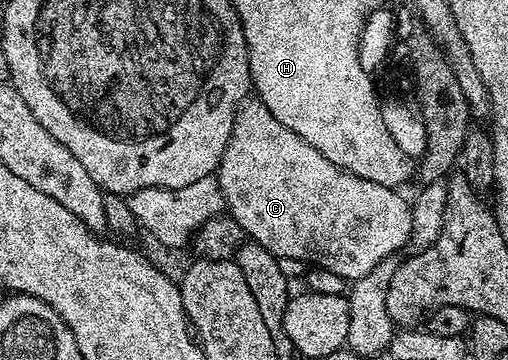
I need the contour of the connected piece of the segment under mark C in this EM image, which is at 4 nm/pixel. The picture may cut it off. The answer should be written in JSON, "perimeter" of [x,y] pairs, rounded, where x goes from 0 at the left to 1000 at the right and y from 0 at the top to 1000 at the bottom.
{"perimeter":[[[486,278],[470,292],[457,344],[457,378],[449,389],[449,411],[441,411],[441,433],[429,458],[425,492],[431,522],[437,525],[443,581],[449,586],[451,603],[469,614],[469,628],[476,636],[478,653],[486,664],[510,672],[520,689],[528,689],[528,700],[535,700],[541,717],[561,722],[565,731],[569,731],[567,725],[610,728],[602,733],[612,742],[628,739],[646,756],[661,756],[661,767],[695,778],[724,767],[732,756],[732,744],[740,744],[740,733],[774,719],[778,714],[774,706],[781,694],[795,692],[807,672],[811,572],[803,550],[799,561],[791,533],[785,533],[774,517],[750,517],[728,500],[717,500],[699,483],[689,483],[681,472],[671,472],[667,461],[654,456],[644,439],[630,433],[630,422],[622,422],[622,411],[614,411],[614,400],[591,389],[591,378],[583,378],[583,367],[575,367],[575,356],[551,344],[551,333],[543,333],[543,322],[535,322],[535,311],[528,311],[528,300],[518,283]]]}

